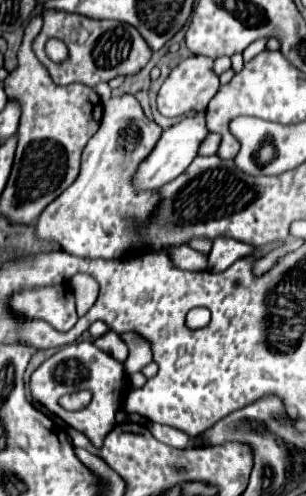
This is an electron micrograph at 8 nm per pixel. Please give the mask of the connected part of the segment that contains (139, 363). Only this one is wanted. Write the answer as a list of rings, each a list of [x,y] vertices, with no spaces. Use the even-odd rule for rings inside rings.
[[[123,333],[121,339],[129,347],[129,357],[125,361],[125,369],[129,375],[133,375],[135,371],[141,371],[145,365],[149,365],[153,361],[151,345],[139,333]]]

